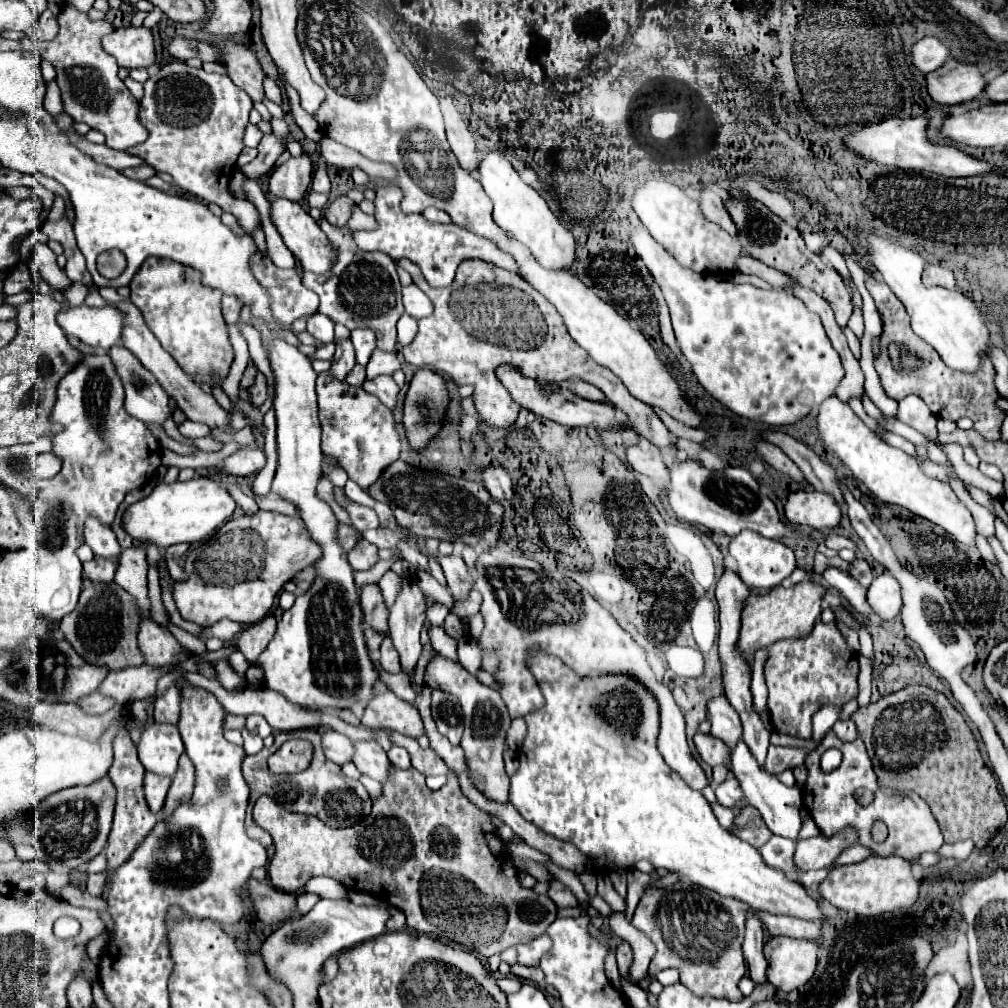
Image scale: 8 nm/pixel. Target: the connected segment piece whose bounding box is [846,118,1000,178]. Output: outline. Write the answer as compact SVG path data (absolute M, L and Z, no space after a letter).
M890 118L880 124L864 126L860 132L846 136L846 144L856 154L876 160L886 166L896 166L902 170L920 170L920 172L934 172L940 176L982 176L1000 170L998 166L970 156L956 146L940 144L928 138L928 118Z

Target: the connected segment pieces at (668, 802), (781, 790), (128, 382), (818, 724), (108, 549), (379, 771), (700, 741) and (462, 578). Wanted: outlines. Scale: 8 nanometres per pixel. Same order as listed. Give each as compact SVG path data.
M532 646L530 656L528 656L528 668L534 674L542 696L544 696L544 706L540 710L534 710L526 716L526 726L528 726L528 734L524 738L524 744L520 748L520 766L518 770L510 776L510 804L524 816L524 820L532 822L534 826L538 826L540 830L544 830L546 834L556 836L558 840L564 842L572 842L582 854L586 854L588 858L600 860L602 864L598 864L600 868L606 870L632 870L634 864L638 860L648 860L652 862L654 868L664 868L668 872L676 872L680 882L688 882L688 884L698 884L702 888L714 890L716 894L722 896L730 896L736 900L746 902L750 908L754 910L768 910L770 914L792 914L792 916L800 916L800 918L810 918L810 920L818 920L822 918L822 910L818 906L818 902L804 890L804 886L800 886L798 882L792 882L786 878L784 872L780 870L772 870L770 866L764 864L760 852L756 848L752 848L748 842L742 842L738 836L730 834L728 830L724 830L720 826L720 822L716 820L712 806L706 802L706 798L700 792L692 792L688 790L688 786L684 786L684 782L680 782L680 778L676 778L676 774L672 774L672 770L666 766L662 754L658 752L658 730L660 730L660 710L658 710L658 702L652 696L650 690L646 690L644 686L640 686L638 682L634 682L628 676L622 674L598 674L598 676L578 676L572 668L568 668L560 658L550 656L546 652L542 652L538 646Z
M738 740L736 746L730 750L730 772L740 782L740 788L744 792L744 796L748 798L748 802L760 810L770 832L784 836L784 838L790 838L790 840L798 840L798 834L802 828L802 818L800 818L802 792L798 788L784 786L776 776L760 770L760 766L756 766L756 760L752 758L748 746L742 740Z
M124 346L112 348L110 354L116 358L116 370L126 390L126 412L146 424L164 426L164 422L170 418L168 394L164 388Z
M826 704L822 706L814 716L812 716L812 742L820 744L822 738L826 736L826 732L834 726L834 722L840 718L842 708L836 704Z
M94 518L92 522L88 522L88 526L84 526L84 540L86 544L92 548L92 552L100 558L112 558L116 564L120 564L120 556L122 556L122 548L114 536L114 532L110 528L100 526Z
M352 742L352 744L354 744L352 762L356 764L356 768L366 776L370 776L378 782L384 782L384 778L388 776L388 770L390 770L386 752L380 750L380 746L376 742Z
M704 734L704 736L696 736L696 748L700 752L700 756L710 764L728 764L728 746L714 738L712 734Z
M440 556L440 566L444 570L444 576L448 580L448 588L452 592L454 598L464 598L472 586L468 586L470 580L470 574L468 574L468 568L464 564L462 558L456 558L456 556Z

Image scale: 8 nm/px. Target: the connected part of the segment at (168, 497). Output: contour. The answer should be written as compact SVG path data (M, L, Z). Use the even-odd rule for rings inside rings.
M194 476L188 482L172 482L172 484L158 484L150 496L140 502L134 502L126 508L122 518L122 528L136 540L154 542L160 550L180 542L200 542L206 536L218 532L218 528L232 518L236 510L236 502L230 492L220 486L212 478Z

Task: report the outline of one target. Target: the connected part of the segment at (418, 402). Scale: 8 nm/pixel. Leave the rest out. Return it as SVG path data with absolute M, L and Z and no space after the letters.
M418 370L404 400L404 428L412 448L424 448L442 426L448 392L444 380L430 370Z

